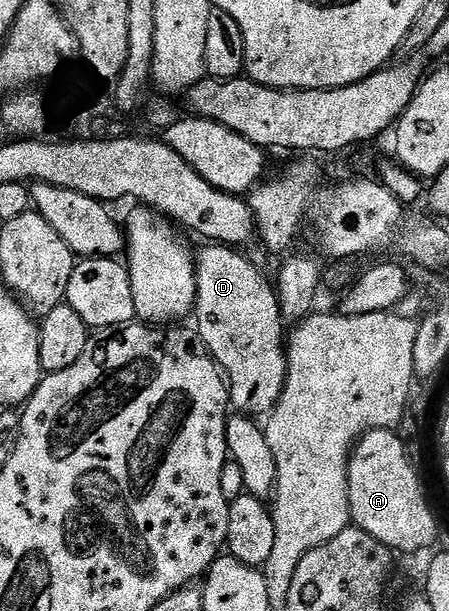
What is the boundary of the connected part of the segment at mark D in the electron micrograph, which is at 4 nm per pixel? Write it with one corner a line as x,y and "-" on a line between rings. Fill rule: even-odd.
205,245
200,252
195,255
195,262
197,265
197,302
195,304
195,316
197,315
197,324
195,330
202,343
205,344
206,351
213,356
213,360
221,368
229,389
229,401
234,412
240,413
246,417
261,417
273,410
277,406
279,397
285,388
285,376
287,374
287,327
283,322
281,313
281,302
277,300
277,292
274,284
252,263
249,259
244,259
240,255
240,250
234,249
232,246
226,245

